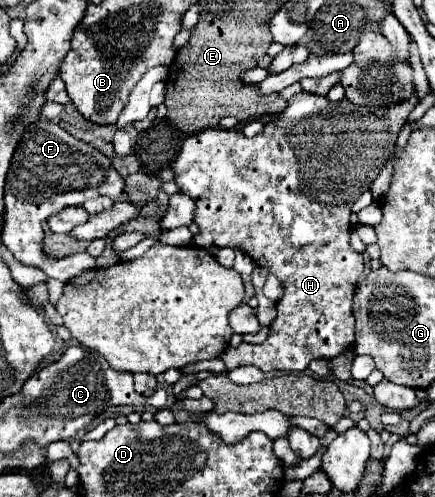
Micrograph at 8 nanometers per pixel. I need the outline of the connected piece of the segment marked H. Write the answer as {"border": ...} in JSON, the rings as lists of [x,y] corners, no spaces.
{"border":[[[298,93],[288,101],[288,107],[278,115],[276,121],[268,123],[264,127],[262,133],[254,135],[252,139],[244,137],[240,131],[232,131],[232,129],[206,129],[200,131],[192,137],[188,137],[172,165],[174,173],[176,173],[176,183],[180,187],[182,193],[186,193],[188,197],[192,197],[196,201],[196,217],[194,223],[200,227],[200,233],[194,237],[194,245],[196,247],[234,247],[244,251],[246,255],[252,257],[252,261],[258,267],[266,267],[270,269],[272,275],[276,275],[282,281],[284,287],[284,295],[282,299],[276,303],[276,319],[270,325],[270,335],[264,343],[260,345],[248,345],[242,343],[240,347],[232,349],[228,347],[222,353],[222,361],[226,365],[226,369],[234,369],[240,365],[256,365],[258,369],[262,369],[264,373],[270,371],[302,371],[308,367],[308,363],[312,359],[334,359],[336,355],[340,355],[342,351],[346,351],[348,347],[354,345],[354,315],[352,315],[352,299],[354,299],[354,289],[358,283],[358,277],[364,269],[364,259],[358,251],[354,251],[350,247],[350,215],[352,215],[352,205],[354,201],[370,189],[372,181],[378,177],[380,169],[384,167],[384,163],[392,157],[392,151],[396,147],[396,139],[400,129],[406,125],[410,111],[416,107],[418,97],[412,97],[404,103],[396,103],[392,107],[356,107],[354,103],[348,103],[348,99],[342,101],[330,101],[326,97],[320,95],[312,95],[312,93]]]}

